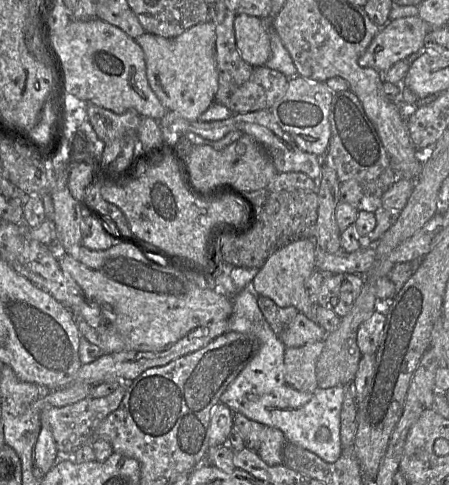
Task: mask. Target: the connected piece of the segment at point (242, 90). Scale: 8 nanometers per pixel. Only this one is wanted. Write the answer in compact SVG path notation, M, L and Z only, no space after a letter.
M266 65L253 67L250 78L225 102L233 113L271 109L285 93L290 78Z

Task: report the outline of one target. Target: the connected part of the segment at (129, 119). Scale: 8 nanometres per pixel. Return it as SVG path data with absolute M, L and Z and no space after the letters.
M87 102L87 115L97 138L104 144L125 134L137 133L141 121L141 116L135 110L117 114L92 102Z

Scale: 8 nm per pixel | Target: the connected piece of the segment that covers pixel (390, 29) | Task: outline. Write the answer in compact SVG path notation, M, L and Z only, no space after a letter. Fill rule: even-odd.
M418 15L390 19L374 36L358 63L384 72L398 61L423 51L424 38L432 30Z

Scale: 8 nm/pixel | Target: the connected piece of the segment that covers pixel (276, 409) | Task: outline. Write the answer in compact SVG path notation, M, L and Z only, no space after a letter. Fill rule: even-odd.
M264 323L264 327L261 328L261 330L253 330L253 333L248 333L248 334L253 334L255 335L259 340L260 340L260 349L256 356L244 367L244 369L239 373L239 375L230 383L230 385L226 388L226 390L222 393L220 397L220 402L228 406L233 412L238 412L245 417L247 417L250 420L256 421L258 423L261 423L264 426L268 427L274 427L279 429L284 436L286 437L287 441L289 443L294 443L312 453L317 455L319 458L321 458L323 461L327 463L333 463L337 461L341 455L342 452L342 444L340 440L340 413L341 413L341 408L342 408L342 403L343 403L343 396L344 396L344 390L343 386L336 386L336 387L331 387L331 388L317 388L314 392L312 393L304 393L300 392L291 386L289 386L284 377L284 352L286 349L286 346L284 343L281 341L281 339L272 331L268 323ZM321 427L327 427L330 432L331 432L331 437L327 442L319 442L316 439L316 432L318 431L319 428Z

